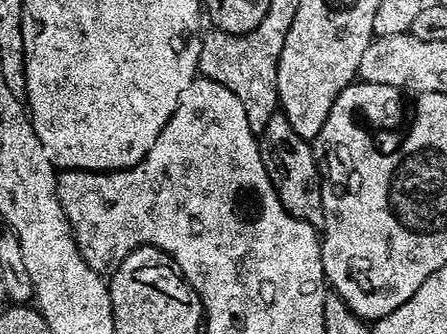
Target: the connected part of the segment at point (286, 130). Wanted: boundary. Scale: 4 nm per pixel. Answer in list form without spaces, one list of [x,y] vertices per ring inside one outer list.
[[[276,114],[269,121],[269,126],[261,134],[261,147],[263,149],[263,161],[265,170],[277,190],[277,198],[281,198],[281,206],[293,218],[297,218],[306,224],[312,224],[317,230],[325,224],[323,214],[323,185],[321,183],[321,164],[317,159],[312,145],[293,126],[289,126],[289,118],[282,114]]]

